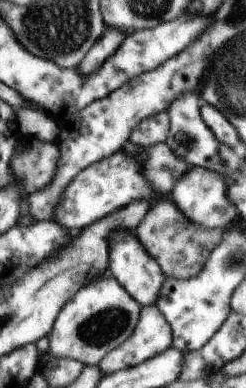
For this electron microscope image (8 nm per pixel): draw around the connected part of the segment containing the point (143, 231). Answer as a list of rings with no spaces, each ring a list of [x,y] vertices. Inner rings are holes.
[[[159,201],[151,208],[145,219],[133,233],[137,241],[154,257],[166,276],[188,280],[201,273],[212,250],[222,240],[222,229],[208,230],[187,219],[185,214],[171,201]]]

